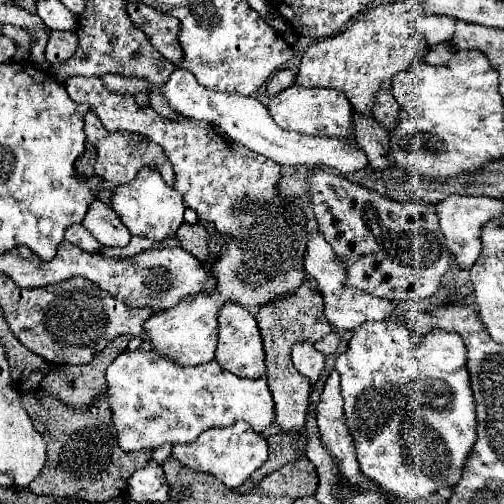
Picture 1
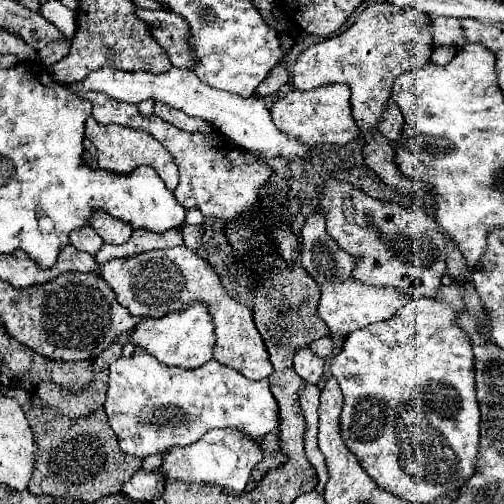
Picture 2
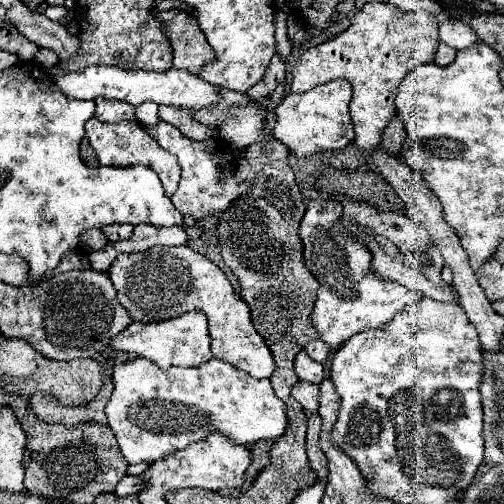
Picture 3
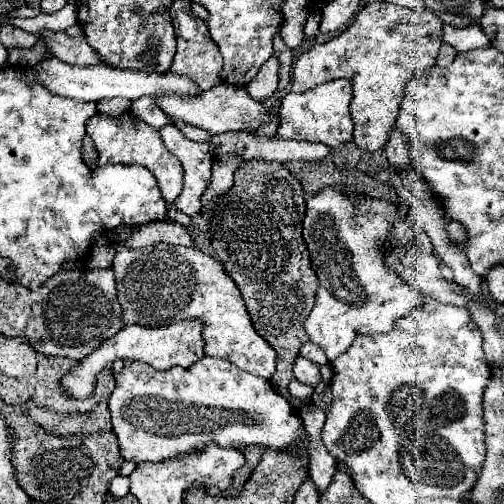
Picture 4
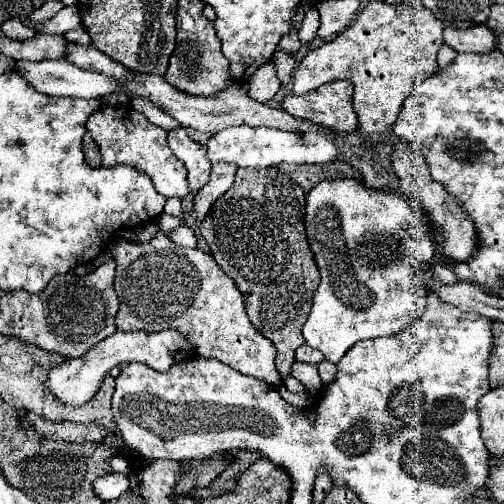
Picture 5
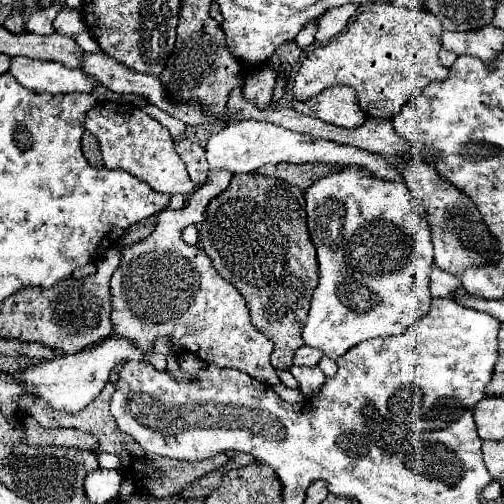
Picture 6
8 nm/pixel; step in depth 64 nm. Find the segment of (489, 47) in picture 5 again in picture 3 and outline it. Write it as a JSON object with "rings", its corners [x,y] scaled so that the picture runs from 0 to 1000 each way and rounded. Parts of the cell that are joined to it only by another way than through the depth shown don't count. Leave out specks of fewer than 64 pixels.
{"rings":[[[885,36],[873,40],[873,79],[905,99],[925,99],[952,83],[944,75],[944,63],[925,44],[917,44],[917,40],[897,44]]]}

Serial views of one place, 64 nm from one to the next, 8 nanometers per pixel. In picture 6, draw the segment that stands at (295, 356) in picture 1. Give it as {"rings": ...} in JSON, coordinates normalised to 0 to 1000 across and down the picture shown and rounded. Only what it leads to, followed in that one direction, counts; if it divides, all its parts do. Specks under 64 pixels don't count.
{"rings":[[[579,726],[575,730],[575,742],[591,754],[595,762],[595,778],[607,786],[607,790],[619,790],[627,786],[627,778],[635,778],[647,746],[643,738],[631,730],[631,726],[619,726],[619,730],[599,730],[599,726]]]}

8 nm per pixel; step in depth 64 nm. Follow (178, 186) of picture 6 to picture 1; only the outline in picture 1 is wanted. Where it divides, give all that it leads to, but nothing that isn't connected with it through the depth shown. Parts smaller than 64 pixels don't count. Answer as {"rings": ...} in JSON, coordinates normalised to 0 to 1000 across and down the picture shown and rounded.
{"rings":[[[175,222],[167,230],[167,238],[171,238],[171,250],[167,250],[171,254],[171,274],[175,274],[175,282],[194,302],[190,325],[187,325],[187,345],[206,357],[206,373],[226,373],[234,365],[250,365],[286,329],[310,333],[321,345],[325,361],[333,369],[345,369],[345,337],[341,337],[341,325],[337,325],[333,310],[325,310],[325,298],[313,294],[306,282],[286,278],[282,266],[266,266],[266,262],[246,262],[246,258],[242,262],[214,262],[198,246],[198,238],[194,238],[194,230],[187,222]]]}

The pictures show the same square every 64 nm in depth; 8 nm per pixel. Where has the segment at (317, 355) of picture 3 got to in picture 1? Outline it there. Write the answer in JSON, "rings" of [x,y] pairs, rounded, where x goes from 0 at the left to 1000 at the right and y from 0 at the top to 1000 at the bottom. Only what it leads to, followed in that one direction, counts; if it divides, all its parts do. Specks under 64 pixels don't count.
{"rings":[[[655,659],[655,663],[651,663],[651,667],[643,667],[639,675],[623,679],[623,690],[627,690],[631,698],[639,698],[643,706],[663,702],[663,698],[667,698],[667,690],[671,690],[671,667],[667,667],[663,659]]]}

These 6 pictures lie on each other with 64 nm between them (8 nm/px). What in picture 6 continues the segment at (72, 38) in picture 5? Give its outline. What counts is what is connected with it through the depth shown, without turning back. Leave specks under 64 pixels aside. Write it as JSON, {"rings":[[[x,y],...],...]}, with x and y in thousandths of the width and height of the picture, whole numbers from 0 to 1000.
{"rings":[[[175,62],[161,63],[159,67],[151,67],[151,71],[143,71],[155,83],[155,89],[169,101],[169,103],[202,103],[200,95],[196,93],[194,85],[187,77],[187,73],[175,67]]]}

